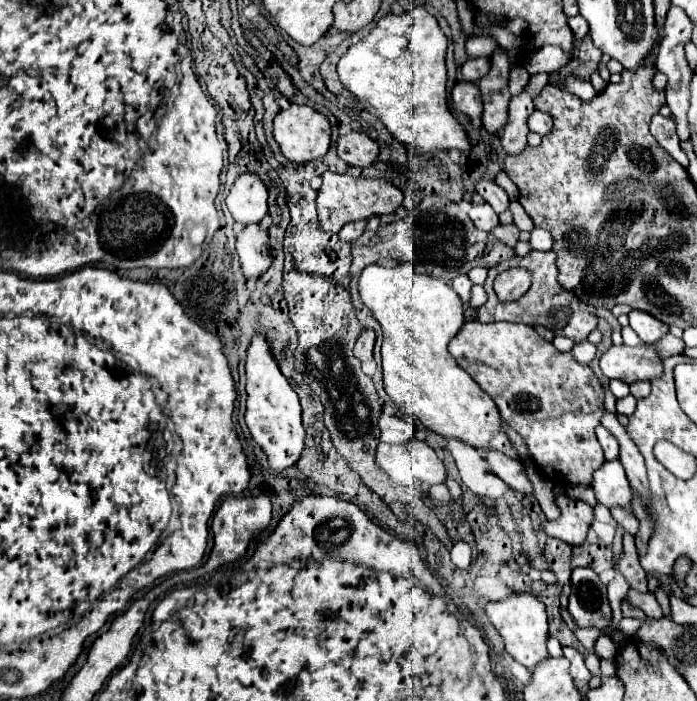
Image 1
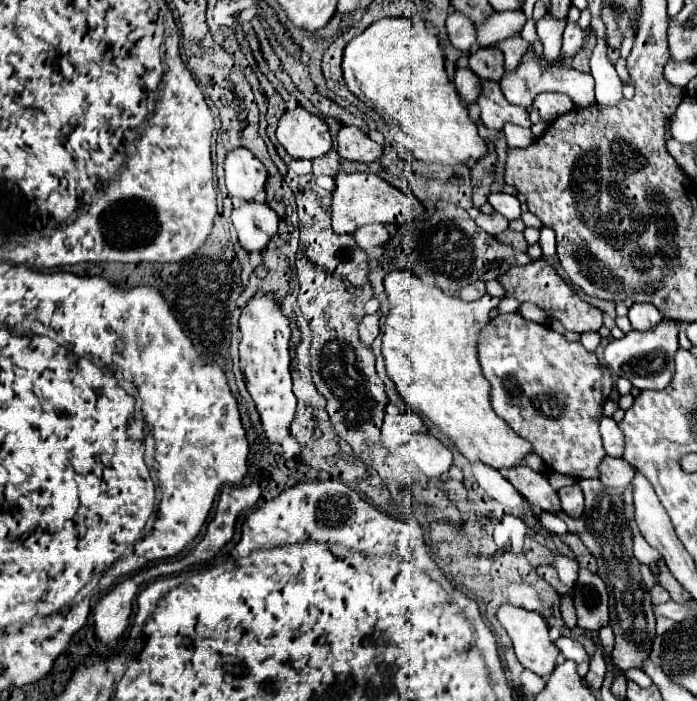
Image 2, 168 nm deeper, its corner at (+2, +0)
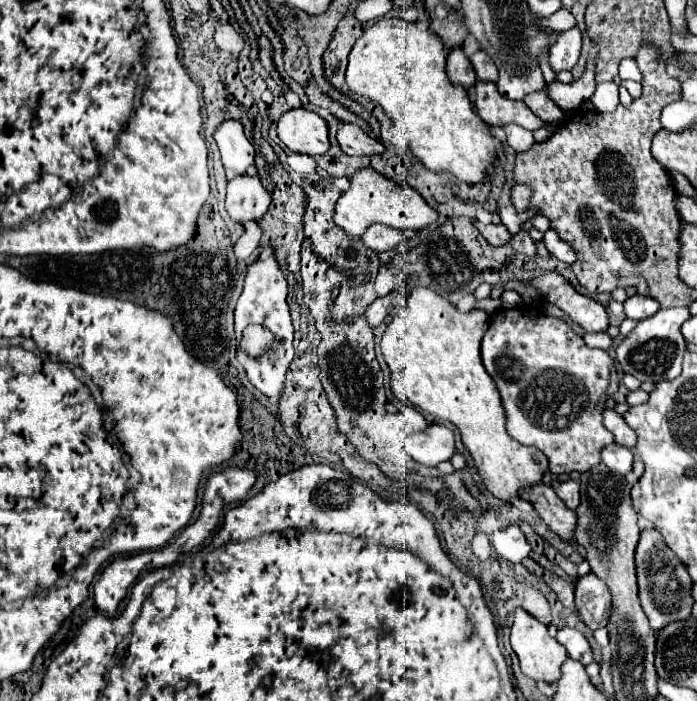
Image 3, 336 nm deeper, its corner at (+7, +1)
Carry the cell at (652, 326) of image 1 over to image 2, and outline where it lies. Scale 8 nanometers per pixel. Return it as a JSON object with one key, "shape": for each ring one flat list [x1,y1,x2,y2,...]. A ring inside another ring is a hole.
{"shape":[[632,304,628,318,630,318,634,330,648,330,648,328,656,326,656,322,660,322,664,316,662,316,662,312,658,312,658,308,654,304]]}

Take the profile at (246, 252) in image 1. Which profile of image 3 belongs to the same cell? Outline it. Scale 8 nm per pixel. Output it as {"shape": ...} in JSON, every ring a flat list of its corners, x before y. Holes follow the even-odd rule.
{"shape":[[257,175,233,177,227,183,225,209,235,223,245,225,247,221,259,221,267,213,269,203,271,197]]}

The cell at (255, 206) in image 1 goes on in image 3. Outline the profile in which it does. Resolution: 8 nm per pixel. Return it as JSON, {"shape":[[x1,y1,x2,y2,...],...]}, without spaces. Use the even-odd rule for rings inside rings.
{"shape":[[227,119,215,133,213,139,221,151,225,171,231,175,247,175,247,169,255,163,255,149,243,133,243,125,235,119]]}

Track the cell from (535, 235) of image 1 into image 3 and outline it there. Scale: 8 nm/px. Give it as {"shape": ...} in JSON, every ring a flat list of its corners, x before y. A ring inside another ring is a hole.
{"shape":[[551,229,545,231,543,243,545,243,547,251,549,251,553,257,557,257,559,261,565,261,565,263,573,263,573,261,575,261,575,251,573,251,565,241,561,241,555,231,551,231]]}

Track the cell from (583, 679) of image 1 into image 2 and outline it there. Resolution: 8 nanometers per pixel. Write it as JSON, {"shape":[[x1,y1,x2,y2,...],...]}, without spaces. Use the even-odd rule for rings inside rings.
{"shape":[[560,636,554,644,562,650,562,654,564,654,568,660,574,660,574,662,578,664,578,672,580,672,582,676,586,676,588,664,590,664,590,656,588,656,588,652,584,650,584,646,582,646,578,640,568,638,568,636]]}

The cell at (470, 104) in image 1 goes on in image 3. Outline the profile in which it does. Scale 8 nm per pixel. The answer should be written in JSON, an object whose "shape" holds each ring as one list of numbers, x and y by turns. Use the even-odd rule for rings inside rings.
{"shape":[[461,47,453,49,447,57,447,77,453,85,461,85,463,89,473,87,477,81,477,75,471,67,471,61,465,57]]}

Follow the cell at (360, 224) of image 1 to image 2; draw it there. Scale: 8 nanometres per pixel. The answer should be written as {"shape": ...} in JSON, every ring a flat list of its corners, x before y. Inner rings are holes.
{"shape":[[366,224,364,228,356,230,354,238,362,250,368,250,370,246,384,246,390,240,390,234,382,224]]}

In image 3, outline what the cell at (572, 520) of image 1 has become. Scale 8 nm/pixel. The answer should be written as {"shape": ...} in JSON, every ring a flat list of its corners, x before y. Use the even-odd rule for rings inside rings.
{"shape":[[567,479,567,481,553,481,551,487,555,489,555,493,559,495,559,499,563,499,563,503,569,507,569,509,577,509,579,505,579,481,573,481,573,479]]}

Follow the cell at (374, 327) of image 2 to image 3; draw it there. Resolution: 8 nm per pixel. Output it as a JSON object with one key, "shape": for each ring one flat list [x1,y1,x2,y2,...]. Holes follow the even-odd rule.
{"shape":[[391,293,391,295,385,295,385,297,381,297,381,299,375,299,375,301,367,307,367,311,365,311,365,319,367,319,369,327,375,329,377,325,383,323,383,319,388,316,392,309,394,295,395,293]]}

